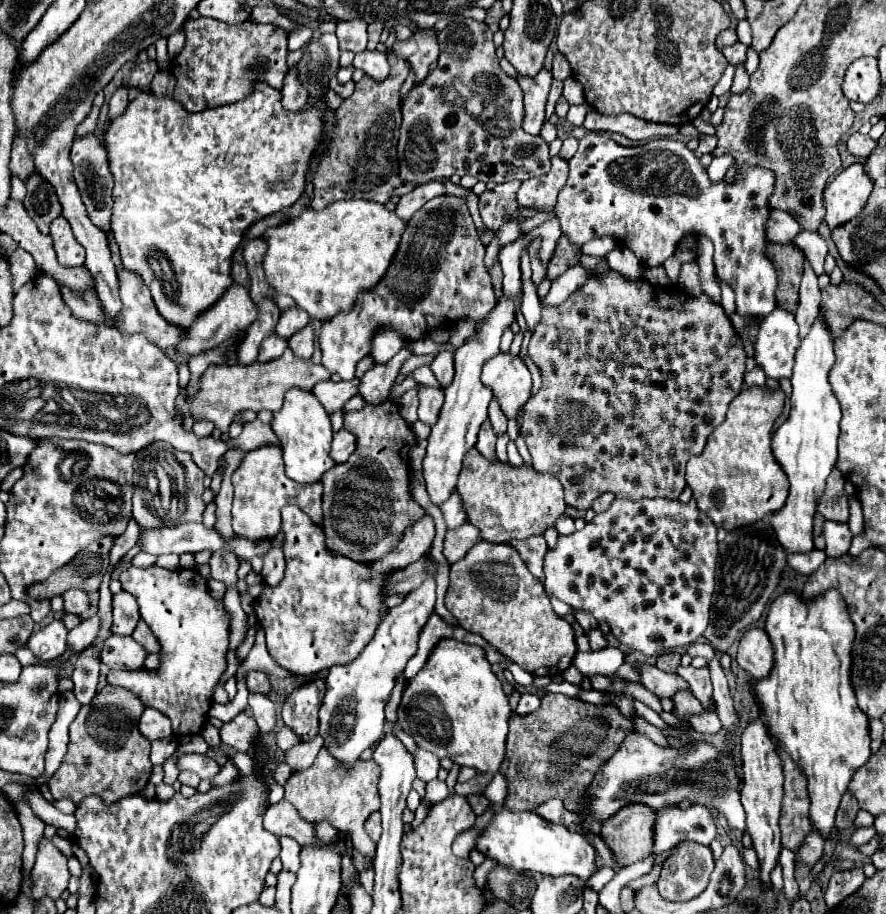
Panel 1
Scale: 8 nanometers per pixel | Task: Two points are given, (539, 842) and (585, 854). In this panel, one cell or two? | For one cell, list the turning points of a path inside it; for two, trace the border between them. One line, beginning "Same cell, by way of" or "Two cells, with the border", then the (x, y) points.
Same cell, by way of (563, 852)

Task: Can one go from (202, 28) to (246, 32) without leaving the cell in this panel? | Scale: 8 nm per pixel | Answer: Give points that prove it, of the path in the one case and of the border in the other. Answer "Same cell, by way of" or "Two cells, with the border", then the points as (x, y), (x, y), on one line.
Same cell, by way of (225, 35)

